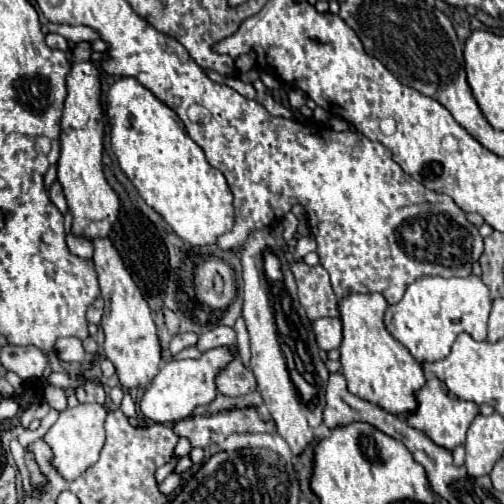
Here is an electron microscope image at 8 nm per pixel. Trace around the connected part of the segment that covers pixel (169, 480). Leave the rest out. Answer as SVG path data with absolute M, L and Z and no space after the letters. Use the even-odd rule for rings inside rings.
M170 473L170 475L160 483L160 491L162 491L164 495L172 495L172 493L176 491L176 487L180 485L180 479L182 479L180 473Z

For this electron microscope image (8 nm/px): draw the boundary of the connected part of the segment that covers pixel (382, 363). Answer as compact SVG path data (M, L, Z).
M352 293L340 301L340 315L344 325L340 363L350 393L382 407L400 419L408 419L418 409L416 393L424 387L426 377L420 363L408 353L408 349L386 331L382 321L386 307L388 303L380 293Z

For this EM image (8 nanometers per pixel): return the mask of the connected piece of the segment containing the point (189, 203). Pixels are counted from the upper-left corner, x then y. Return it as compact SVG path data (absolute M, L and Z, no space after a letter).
M134 77L118 79L108 89L106 101L108 101L106 113L110 117L112 151L118 157L120 169L138 189L144 203L152 207L156 213L160 213L164 221L174 229L174 233L180 239L184 239L184 242L192 243L192 246L200 247L216 243L216 237L228 233L234 225L234 207L228 183L224 175L206 161L204 151L188 137L178 115L160 99L156 99L154 93L148 91L144 85L140 85Z

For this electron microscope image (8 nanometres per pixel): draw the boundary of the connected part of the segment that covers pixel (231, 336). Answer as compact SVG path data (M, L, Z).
M220 325L204 335L200 335L200 341L198 341L198 349L200 351L210 351L210 349L216 349L216 347L228 347L228 345L234 345L236 343L236 331L232 327L226 327L226 325Z

